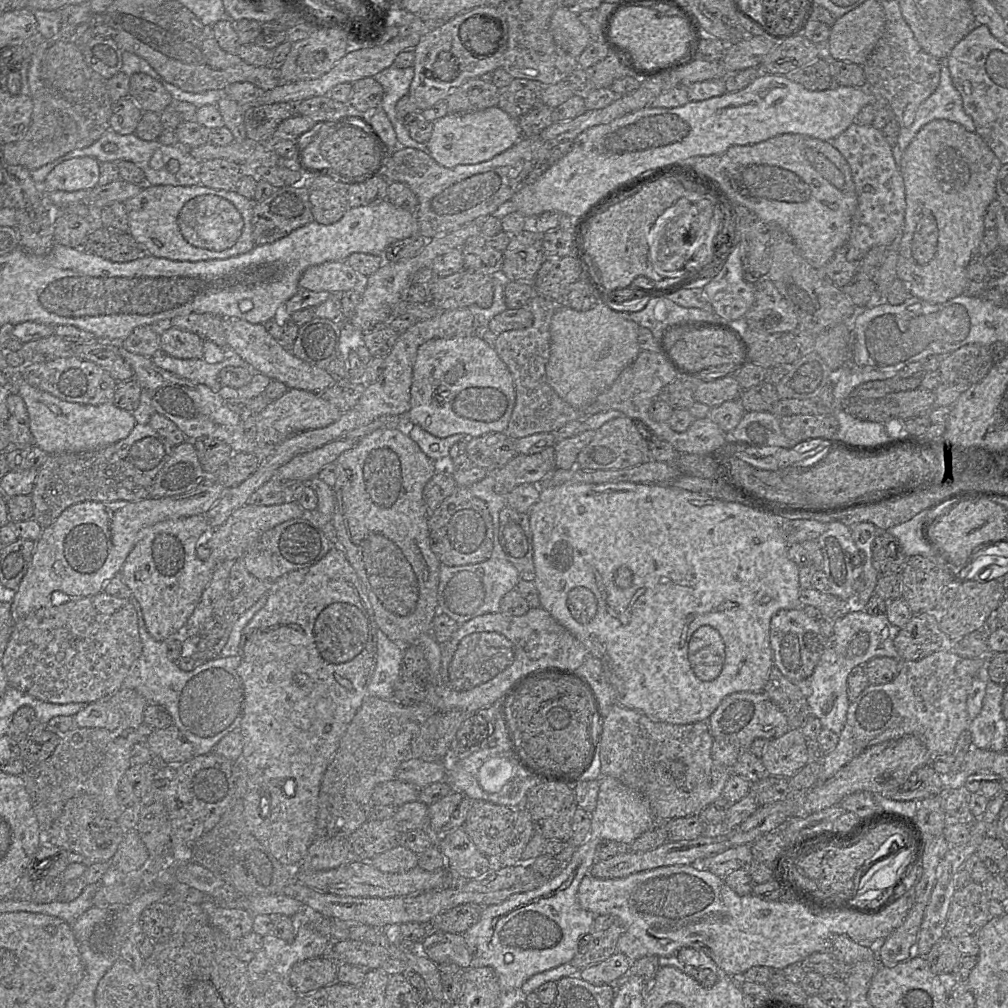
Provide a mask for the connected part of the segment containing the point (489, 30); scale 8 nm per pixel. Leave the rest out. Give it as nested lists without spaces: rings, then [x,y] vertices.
[[[488,15],[473,16],[460,27],[461,42],[471,53],[481,55],[494,53],[501,38],[500,22]]]

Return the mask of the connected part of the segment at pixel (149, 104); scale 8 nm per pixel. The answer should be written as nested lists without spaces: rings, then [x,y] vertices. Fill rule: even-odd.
[[[141,71],[130,76],[129,97],[143,112],[161,114],[174,103],[172,95],[159,81]]]

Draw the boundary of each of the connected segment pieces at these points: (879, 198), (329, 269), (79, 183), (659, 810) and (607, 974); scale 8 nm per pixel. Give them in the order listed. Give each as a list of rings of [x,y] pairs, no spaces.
[[[853,123],[832,141],[832,145],[846,159],[853,176],[857,208],[846,243],[846,257],[849,261],[860,261],[871,248],[888,247],[896,238],[901,240],[906,210],[904,180],[892,147],[882,131],[872,125]]]
[[[329,261],[308,267],[299,280],[300,289],[343,294],[356,287],[358,273],[346,261]]]
[[[89,156],[76,157],[58,164],[41,187],[44,193],[91,190],[98,185],[99,177],[98,160]]]
[[[614,703],[604,717],[600,743],[601,776],[611,776],[641,794],[655,820],[697,815],[704,807],[721,797],[732,774],[732,768],[716,764],[711,757],[714,741],[708,721],[670,724],[654,721],[646,715]]]
[[[616,952],[608,959],[579,971],[578,975],[593,985],[613,985],[628,975],[631,964],[627,956]]]

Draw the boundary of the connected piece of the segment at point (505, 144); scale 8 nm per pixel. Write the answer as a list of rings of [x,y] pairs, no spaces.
[[[498,106],[481,111],[450,114],[433,122],[433,131],[426,142],[429,155],[440,165],[453,168],[488,161],[514,146],[522,137],[517,119]]]

